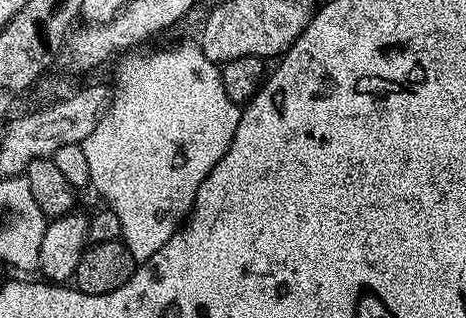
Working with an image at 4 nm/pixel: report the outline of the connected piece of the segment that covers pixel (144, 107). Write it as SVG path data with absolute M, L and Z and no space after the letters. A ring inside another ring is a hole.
M198 44L175 45L172 49L131 56L135 55L122 58L107 111L82 147L89 162L90 188L96 189L107 200L106 208L121 219L121 240L129 247L135 262L142 263L157 255L187 220L201 183L205 183L209 171L229 151L241 109L225 95L220 66L210 61Z

